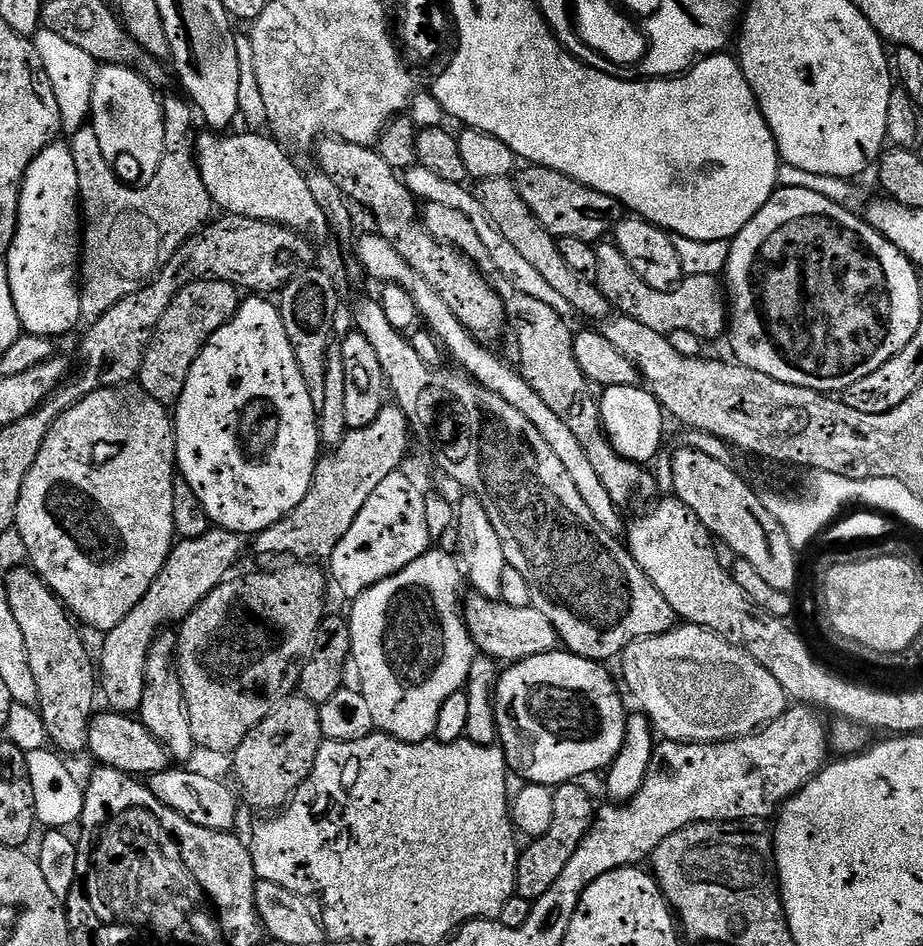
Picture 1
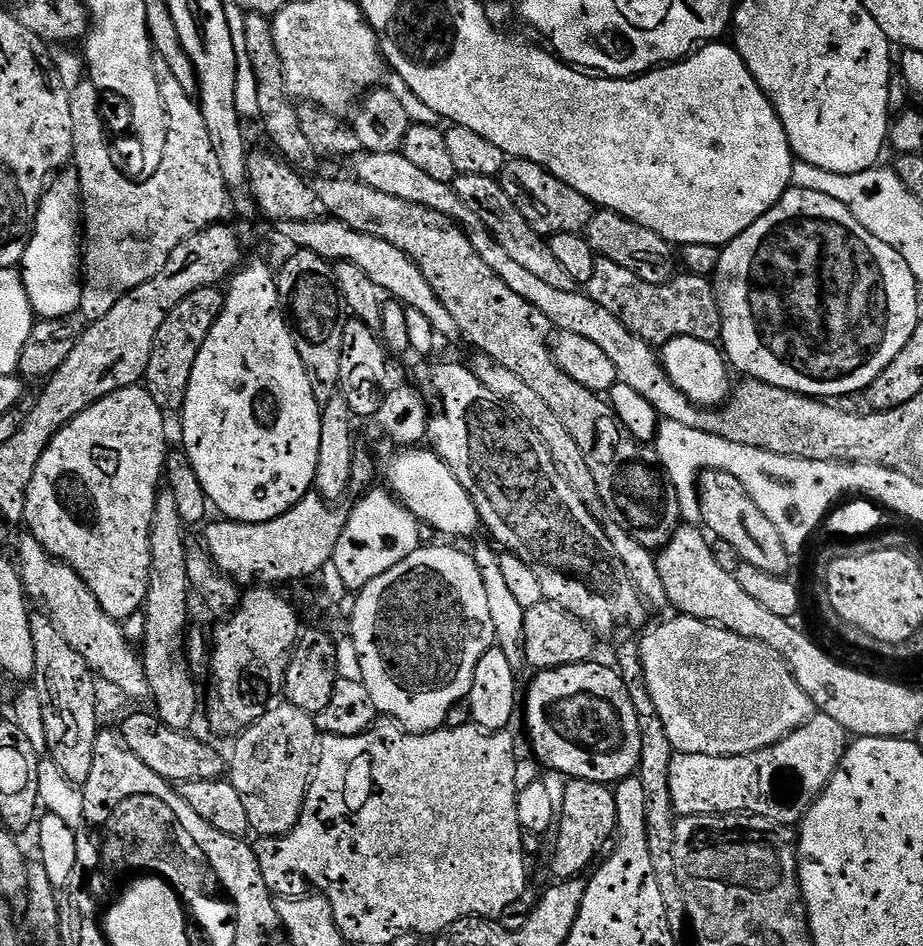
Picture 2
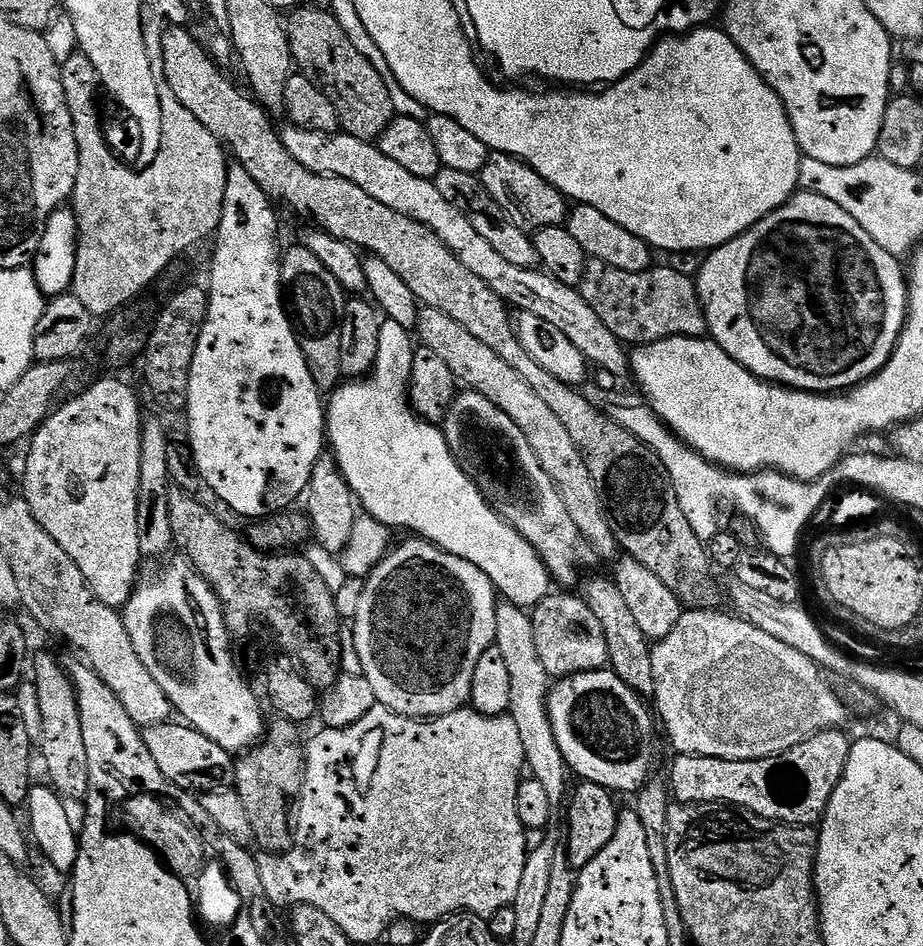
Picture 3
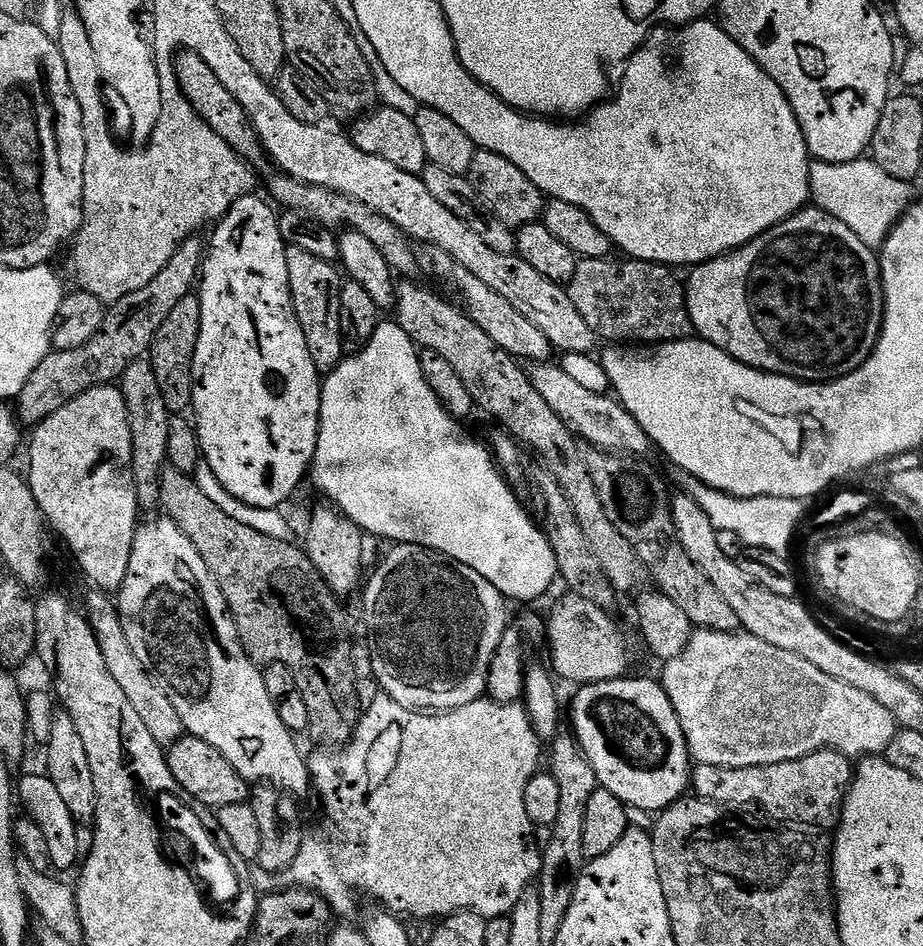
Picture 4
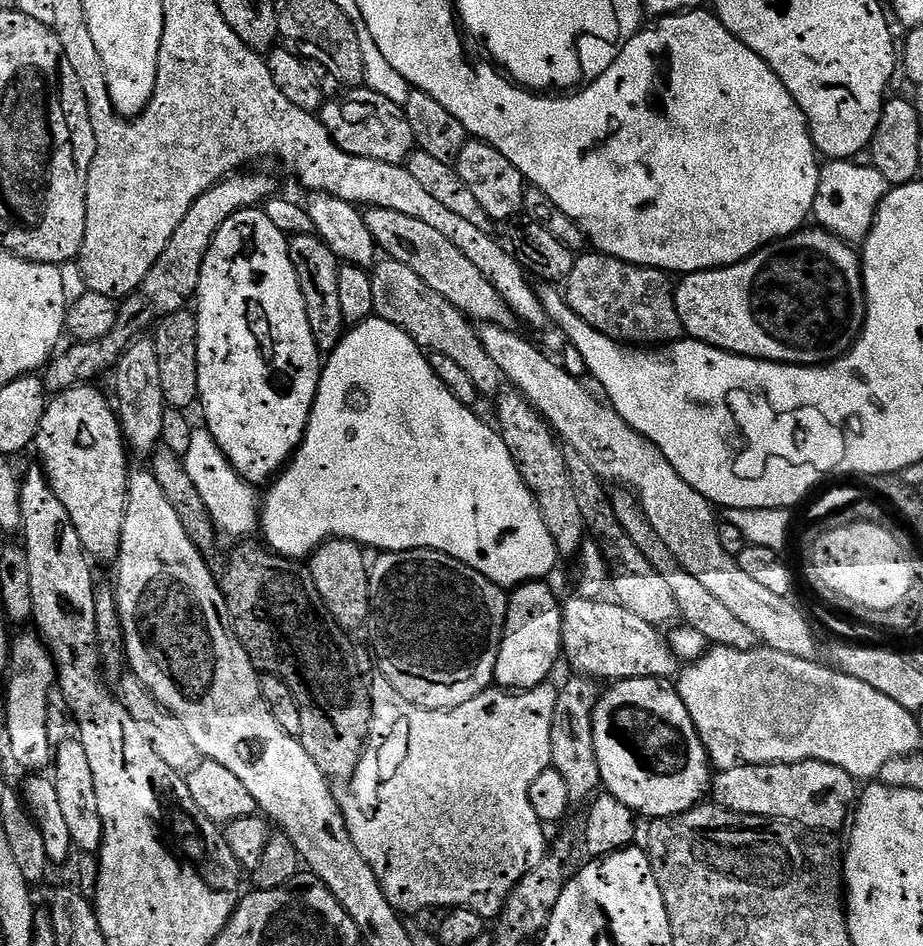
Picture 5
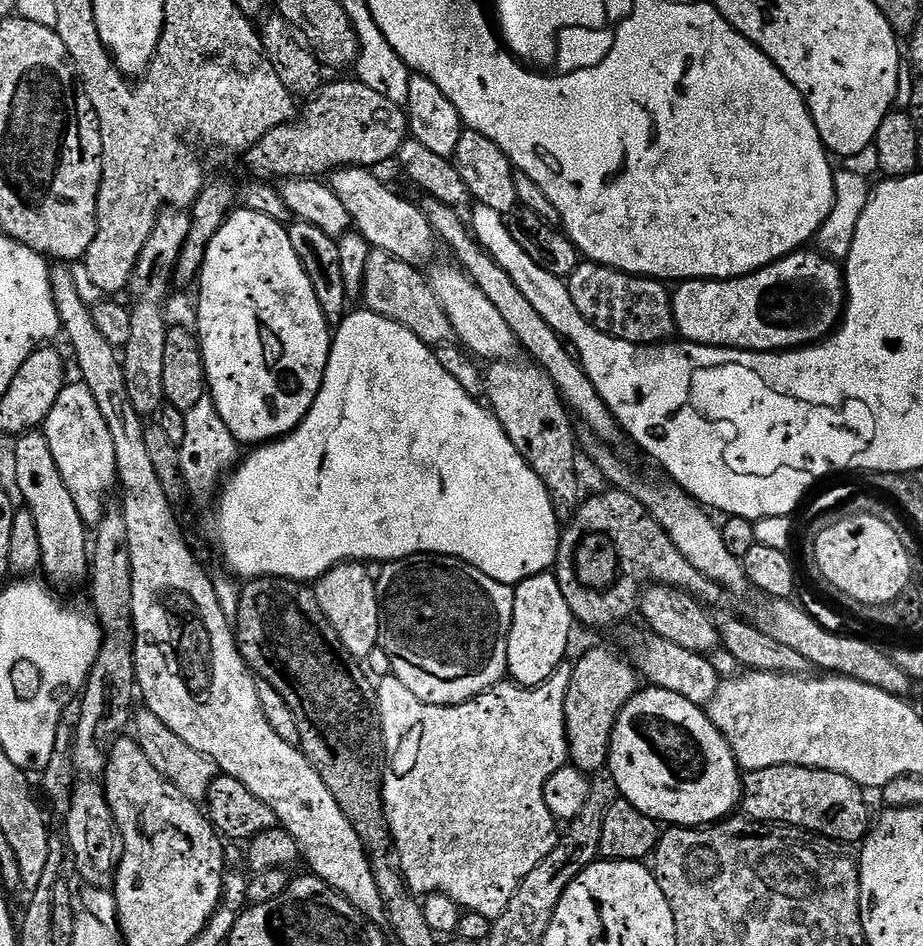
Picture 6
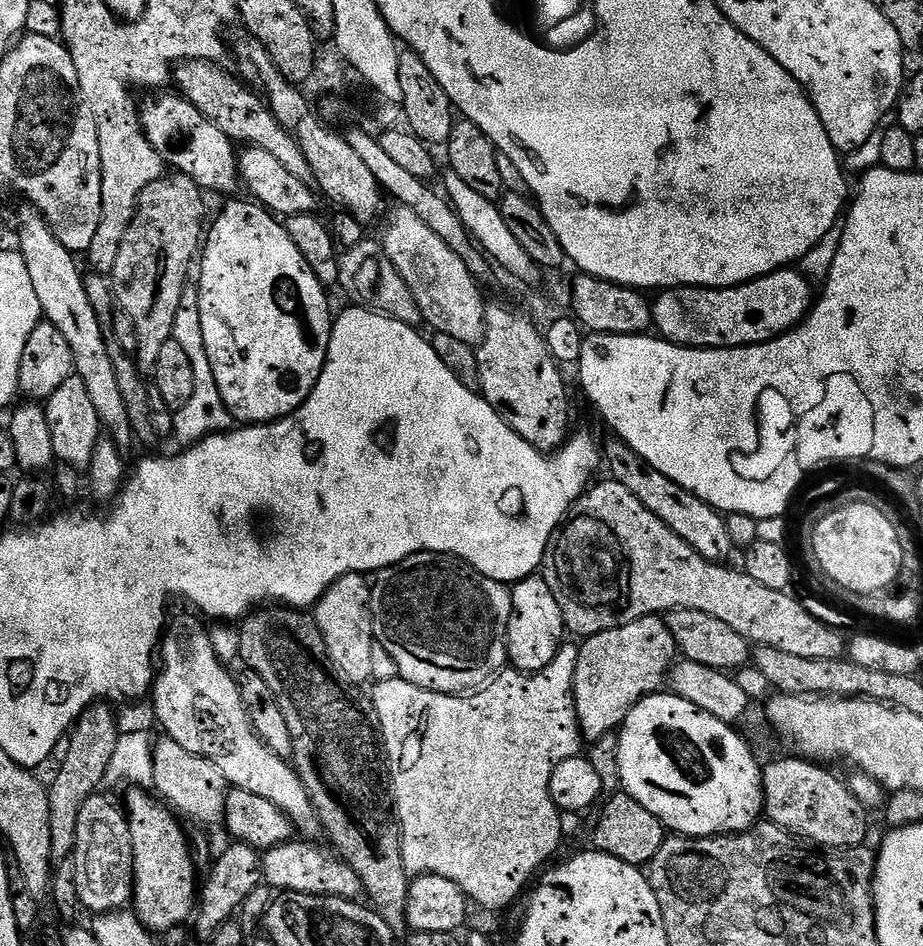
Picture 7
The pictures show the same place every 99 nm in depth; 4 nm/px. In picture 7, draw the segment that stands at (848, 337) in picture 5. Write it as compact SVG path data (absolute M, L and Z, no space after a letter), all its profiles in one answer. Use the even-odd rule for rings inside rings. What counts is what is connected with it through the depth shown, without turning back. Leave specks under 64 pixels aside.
M787 267L733 288L670 288L655 297L652 323L663 339L684 348L749 348L752 344L776 340L783 332L798 327L812 310L814 292L812 296L811 287L803 272Z

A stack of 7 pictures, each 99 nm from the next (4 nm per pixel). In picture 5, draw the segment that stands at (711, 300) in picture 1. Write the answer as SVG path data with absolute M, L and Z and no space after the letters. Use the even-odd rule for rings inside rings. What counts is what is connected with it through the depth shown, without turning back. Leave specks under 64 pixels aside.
M585 251L576 256L574 270L570 270L568 279L563 285L564 299L570 310L582 318L582 322L590 322L594 330L606 334L612 340L629 346L663 346L673 343L685 335L682 318L678 318L676 305L676 289L669 273L657 268L643 268L630 262L622 262L604 252Z

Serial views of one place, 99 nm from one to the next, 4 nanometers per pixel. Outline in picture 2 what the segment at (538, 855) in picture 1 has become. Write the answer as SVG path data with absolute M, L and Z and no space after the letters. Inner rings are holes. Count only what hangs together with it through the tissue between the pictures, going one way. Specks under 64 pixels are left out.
M569 779L554 824L556 845L552 848L552 872L555 879L562 881L579 877L580 871L599 854L600 847L608 839L613 839L616 821L616 793L609 785Z

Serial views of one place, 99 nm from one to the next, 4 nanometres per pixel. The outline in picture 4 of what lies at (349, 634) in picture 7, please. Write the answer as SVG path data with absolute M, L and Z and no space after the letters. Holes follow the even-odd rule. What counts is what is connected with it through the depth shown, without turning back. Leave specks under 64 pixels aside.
M323 507L309 518L308 533L305 536L303 533L302 536L302 547L310 562L314 562L318 574L322 574L326 586L330 586L337 598L345 598L356 587L356 591L361 587L366 576L366 565L362 558L362 542L366 539L366 534L339 508Z

